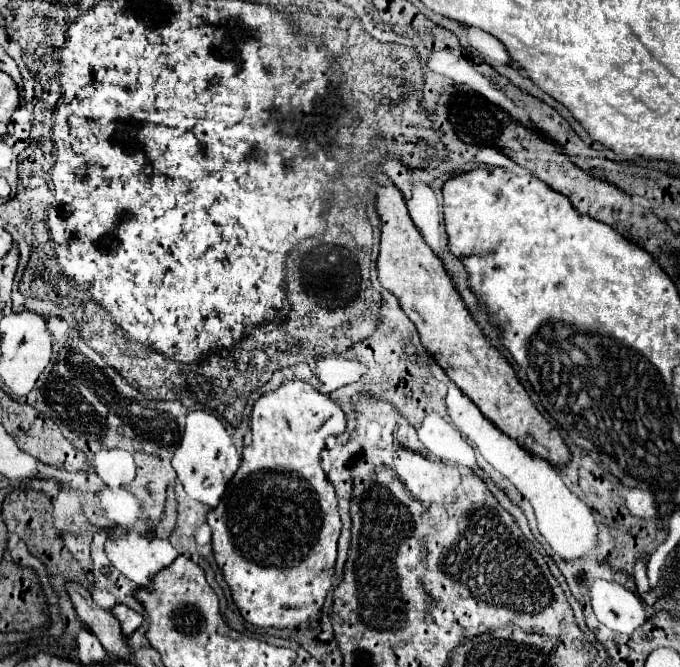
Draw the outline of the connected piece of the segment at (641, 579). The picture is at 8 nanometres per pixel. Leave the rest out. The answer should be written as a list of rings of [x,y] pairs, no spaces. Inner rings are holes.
[[[638,559],[634,565],[634,579],[636,579],[636,589],[640,595],[644,595],[650,587],[648,587],[648,575],[646,575],[646,561]]]

